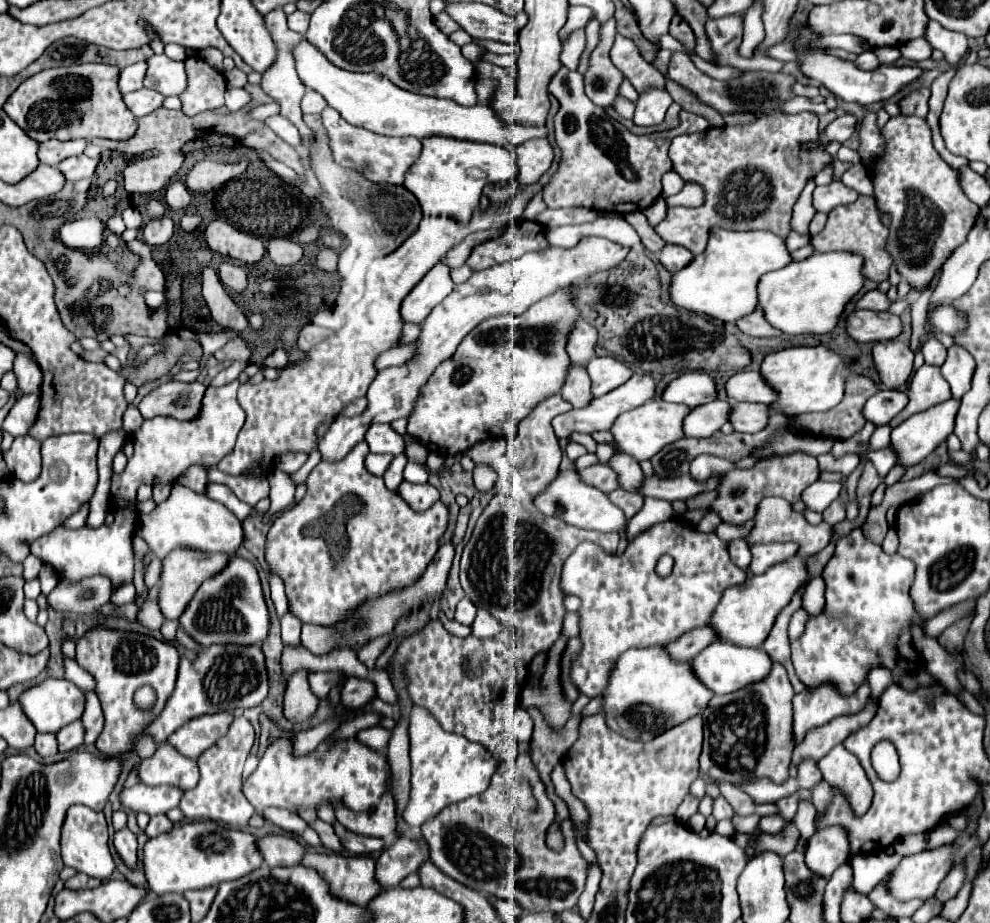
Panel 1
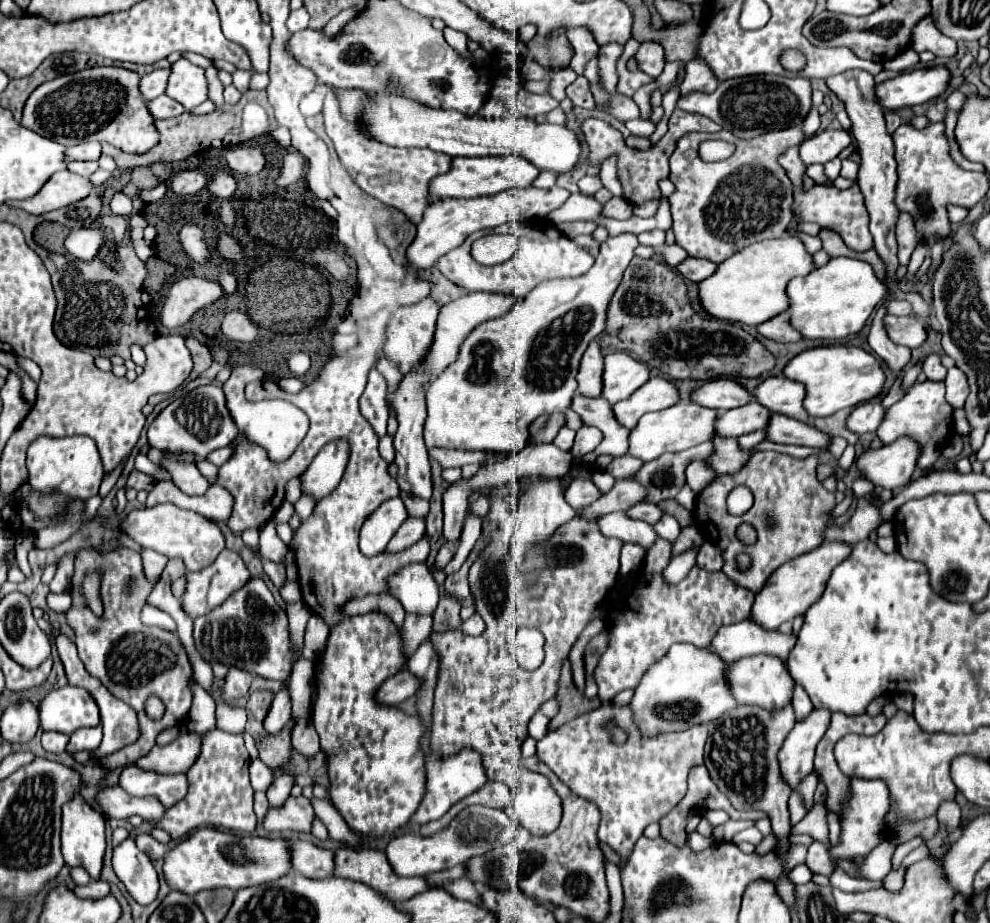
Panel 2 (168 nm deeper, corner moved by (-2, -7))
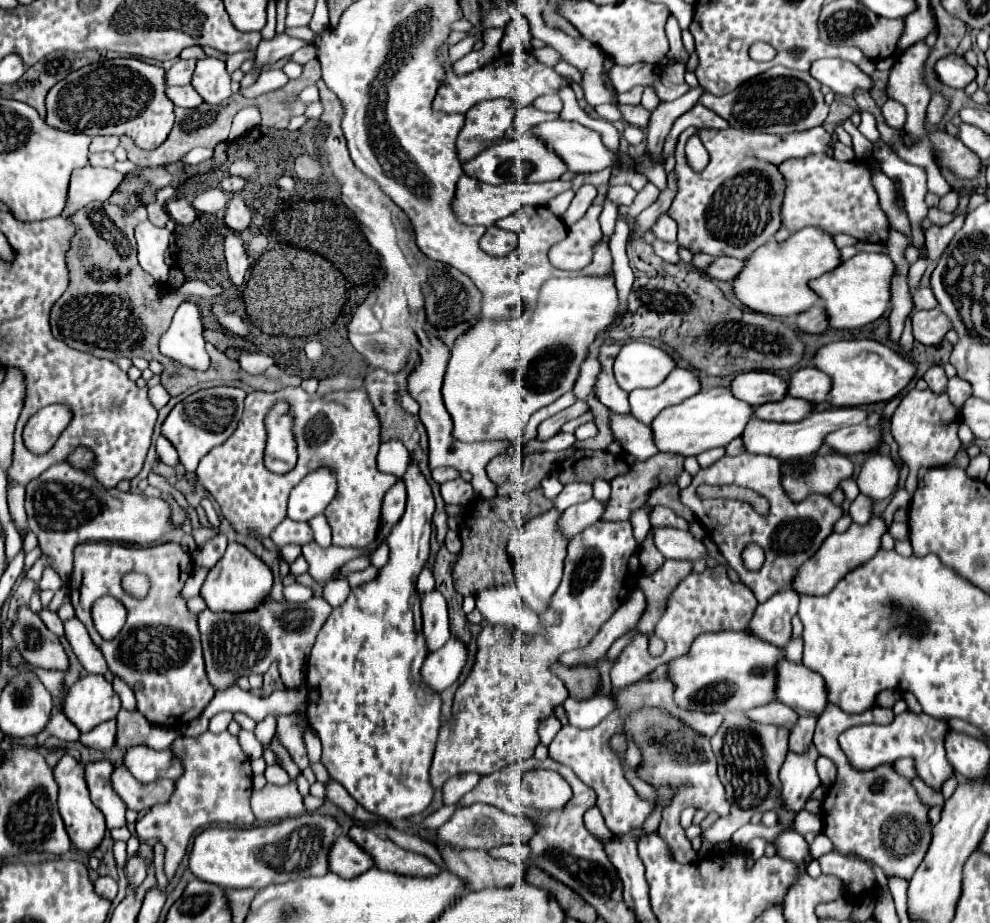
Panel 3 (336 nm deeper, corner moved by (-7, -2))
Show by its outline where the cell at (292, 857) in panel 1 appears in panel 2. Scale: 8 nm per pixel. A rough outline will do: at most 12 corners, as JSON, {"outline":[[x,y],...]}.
{"outline":[[309,841],[289,847],[291,869],[303,877],[329,877],[333,851]]}

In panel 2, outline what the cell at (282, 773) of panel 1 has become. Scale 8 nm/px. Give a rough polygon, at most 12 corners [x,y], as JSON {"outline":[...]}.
{"outline":[[253,761],[251,787],[267,791],[275,781],[275,771],[263,761]]}

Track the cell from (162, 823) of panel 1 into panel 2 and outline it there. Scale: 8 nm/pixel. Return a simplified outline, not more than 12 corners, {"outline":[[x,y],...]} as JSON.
{"outline":[[151,833],[137,837],[137,847],[149,857],[161,859],[167,845]]}

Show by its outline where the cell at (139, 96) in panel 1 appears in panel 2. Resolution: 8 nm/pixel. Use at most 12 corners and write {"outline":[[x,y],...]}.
{"outline":[[167,95],[147,101],[155,119],[169,119],[185,111]]}

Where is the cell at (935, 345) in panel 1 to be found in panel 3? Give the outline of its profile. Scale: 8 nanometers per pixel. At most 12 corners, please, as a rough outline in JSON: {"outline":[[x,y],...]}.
{"outline":[[932,366],[924,380],[932,392],[946,392],[942,366]]}

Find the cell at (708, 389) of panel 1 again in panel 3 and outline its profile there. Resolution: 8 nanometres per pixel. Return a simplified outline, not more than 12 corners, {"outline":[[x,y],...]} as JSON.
{"outline":[[746,372],[732,380],[736,398],[762,406],[788,392],[788,378]]}

